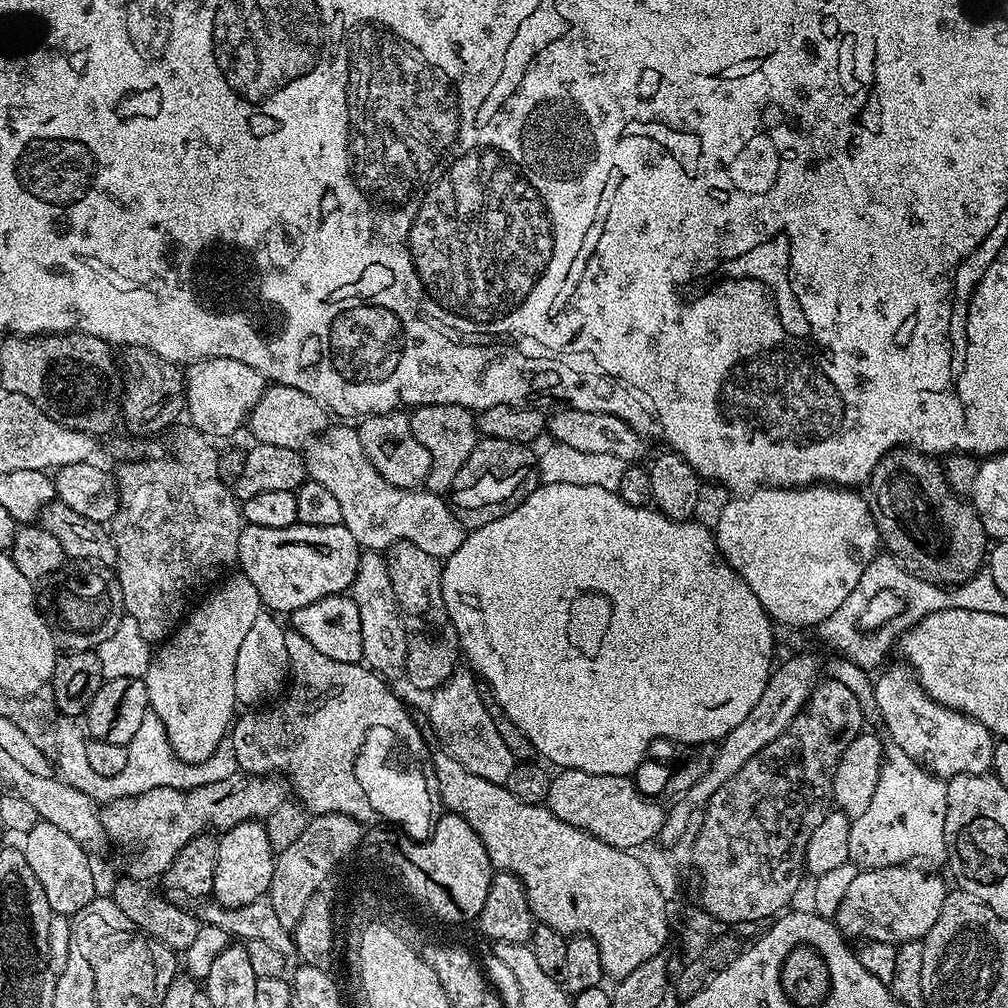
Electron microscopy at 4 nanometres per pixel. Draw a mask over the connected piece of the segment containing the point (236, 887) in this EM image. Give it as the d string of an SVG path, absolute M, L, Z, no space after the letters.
M247 820L227 829L219 837L218 843L211 899L224 908L241 908L261 899L272 884L276 865L276 856L267 838L265 825L258 820Z

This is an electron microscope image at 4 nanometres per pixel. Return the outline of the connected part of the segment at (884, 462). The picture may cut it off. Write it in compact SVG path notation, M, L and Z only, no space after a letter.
M893 450L882 456L876 464L870 477L871 484L870 511L876 531L880 534L883 547L888 547L885 548L887 555L902 565L911 576L922 578L922 582L955 586L966 583L985 567L990 538L984 533L982 522L971 503L946 482L939 459L915 450Z

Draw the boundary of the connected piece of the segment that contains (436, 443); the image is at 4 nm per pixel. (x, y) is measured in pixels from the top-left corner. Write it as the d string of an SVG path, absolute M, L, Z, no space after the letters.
M422 404L411 409L408 421L414 438L428 454L428 476L423 487L437 494L451 493L454 478L458 478L458 470L470 458L478 439L473 409L457 404Z

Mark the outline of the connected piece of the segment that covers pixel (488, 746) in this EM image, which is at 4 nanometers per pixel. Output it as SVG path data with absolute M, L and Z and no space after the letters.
M471 671L453 672L441 688L431 693L428 724L432 727L433 734L444 743L441 744L443 751L462 762L462 766L470 770L470 774L478 774L478 778L486 778L486 782L507 785L518 762L514 754L510 754L506 742L502 742L502 734L498 734L496 725L497 717L488 713L488 708L484 705L485 693L482 688L480 693L479 687L481 685Z

